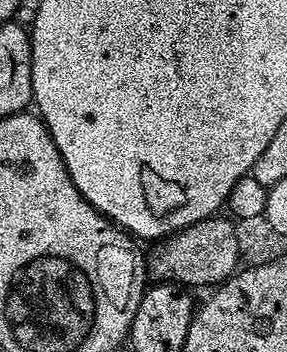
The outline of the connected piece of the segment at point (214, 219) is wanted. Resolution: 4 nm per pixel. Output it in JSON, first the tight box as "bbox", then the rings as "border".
{"bbox":[146,216,240,288],"border":[[[212,216],[186,226],[174,236],[160,241],[146,255],[148,275],[159,284],[178,284],[183,288],[214,288],[227,281],[240,265],[236,223],[227,216]]]}

